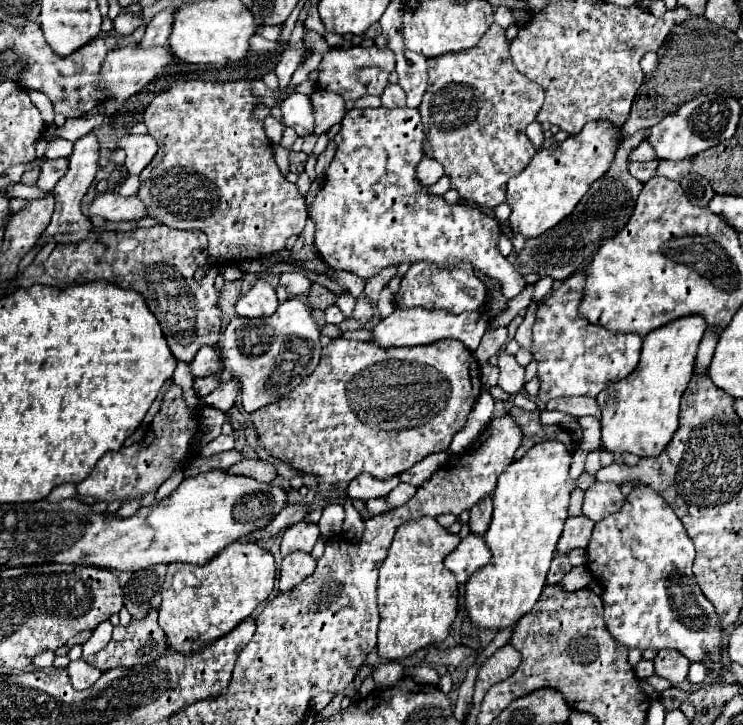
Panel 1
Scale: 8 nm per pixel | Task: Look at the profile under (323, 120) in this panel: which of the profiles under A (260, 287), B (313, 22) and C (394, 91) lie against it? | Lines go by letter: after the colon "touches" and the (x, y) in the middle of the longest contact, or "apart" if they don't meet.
A: apart
B: apart
C: apart

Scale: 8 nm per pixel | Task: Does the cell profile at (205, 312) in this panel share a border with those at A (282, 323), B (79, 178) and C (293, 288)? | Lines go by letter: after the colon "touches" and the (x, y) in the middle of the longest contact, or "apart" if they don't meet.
A: touches (219, 335)
B: touches (76, 241)
C: apart

